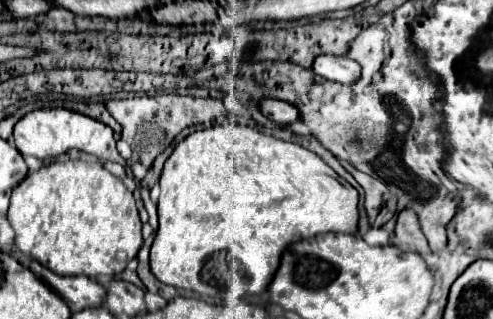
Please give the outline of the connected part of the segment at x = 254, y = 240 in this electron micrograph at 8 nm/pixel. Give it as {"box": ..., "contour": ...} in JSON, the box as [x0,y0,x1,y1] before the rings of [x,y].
{"box":[149,120,357,298],"contour":[[[231,120],[191,132],[181,140],[163,164],[159,186],[159,228],[149,254],[151,272],[169,286],[211,298],[217,298],[217,286],[209,282],[209,266],[217,258],[225,258],[225,282],[233,282],[237,298],[243,292],[263,294],[285,248],[321,232],[351,234],[357,228],[357,190],[315,152]]]}

